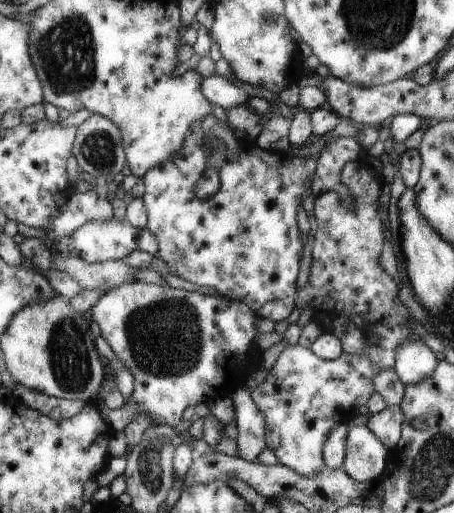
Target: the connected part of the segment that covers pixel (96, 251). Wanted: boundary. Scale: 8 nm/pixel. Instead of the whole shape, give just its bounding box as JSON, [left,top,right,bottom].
[69,218,158,264]

